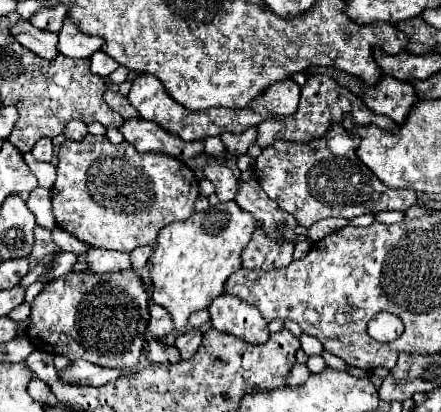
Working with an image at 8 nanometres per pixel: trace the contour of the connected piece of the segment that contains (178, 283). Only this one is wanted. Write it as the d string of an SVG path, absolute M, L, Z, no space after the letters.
M220 202L218 206L210 206L204 212L192 214L184 222L172 222L172 224L168 224L160 230L158 240L156 240L156 248L150 256L150 264L152 264L152 268L150 268L152 300L156 304L164 306L172 314L176 330L180 330L180 332L186 330L188 318L190 318L192 312L208 308L214 298L224 294L226 280L230 278L230 274L234 270L238 270L242 266L242 250L250 242L254 226L256 226L256 220L252 218L252 214L240 210L240 206L236 206L236 202L226 202L226 204Z

